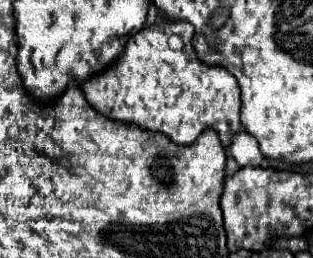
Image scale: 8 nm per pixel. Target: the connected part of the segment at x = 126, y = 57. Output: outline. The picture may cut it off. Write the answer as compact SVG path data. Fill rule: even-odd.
M162 19L160 23L156 23L152 27L144 27L142 31L138 31L136 35L132 35L128 39L122 55L112 65L108 65L100 73L94 73L92 77L88 77L82 83L82 91L88 99L88 103L92 103L92 107L96 107L102 115L108 115L110 119L128 121L128 123L132 121L144 129L162 131L178 145L190 145L192 141L196 141L200 131L212 127L218 131L222 145L228 147L230 139L232 139L230 135L234 135L242 129L242 125L240 125L240 89L238 89L236 77L230 71L226 71L220 65L206 65L204 61L200 61L200 57L196 55L196 51L192 47L192 37L194 37L194 27L186 21L174 23L174 21ZM170 35L180 35L184 41L184 47L174 51L168 45Z

